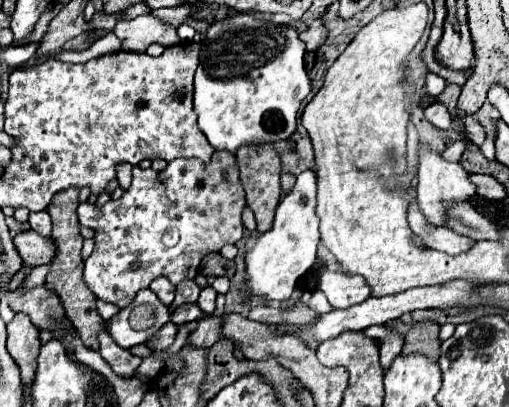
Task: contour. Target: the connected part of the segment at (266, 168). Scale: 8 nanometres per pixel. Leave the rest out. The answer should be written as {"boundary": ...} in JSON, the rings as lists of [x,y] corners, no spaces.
{"boundary":[[[261,143],[261,145],[243,145],[235,153],[239,171],[241,171],[241,183],[247,193],[247,205],[255,213],[257,219],[257,231],[265,233],[273,225],[273,213],[275,207],[281,199],[281,185],[279,185],[279,175],[281,175],[281,159],[279,153],[273,149],[271,143]]]}

